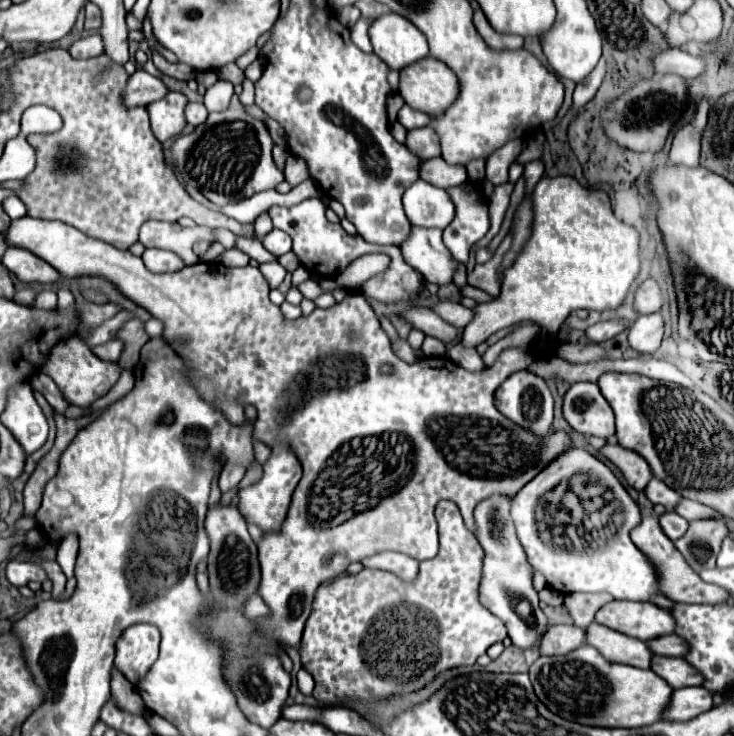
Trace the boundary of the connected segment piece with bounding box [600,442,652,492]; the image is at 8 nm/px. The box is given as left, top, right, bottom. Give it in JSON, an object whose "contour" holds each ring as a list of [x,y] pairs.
{"contour":[[[606,444],[600,448],[600,454],[606,456],[626,478],[626,482],[636,488],[638,492],[644,490],[644,486],[648,484],[648,480],[652,478],[650,466],[644,462],[644,458],[640,454],[636,454],[634,450],[622,448],[618,444]]]}

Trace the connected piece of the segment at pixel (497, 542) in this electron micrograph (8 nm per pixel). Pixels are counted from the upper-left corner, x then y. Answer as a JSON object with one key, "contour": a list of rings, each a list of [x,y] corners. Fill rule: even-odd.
{"contour":[[[496,494],[494,498],[486,498],[486,500],[478,502],[478,506],[474,508],[474,522],[476,522],[474,536],[478,538],[478,542],[486,554],[478,592],[480,592],[482,606],[486,606],[492,614],[496,614],[506,624],[512,644],[526,650],[532,644],[536,644],[538,638],[546,632],[548,622],[546,622],[544,612],[538,606],[538,592],[532,586],[532,566],[530,566],[526,552],[516,536],[514,522],[510,516],[510,504],[512,504],[512,498],[502,498],[502,494]],[[524,598],[532,606],[532,616],[534,616],[532,622],[522,620],[516,614],[516,604]]]}

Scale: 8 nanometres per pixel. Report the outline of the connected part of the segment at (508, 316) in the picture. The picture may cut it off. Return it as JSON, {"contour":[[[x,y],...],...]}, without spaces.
{"contour":[[[544,176],[532,192],[532,212],[534,224],[522,254],[518,254],[518,262],[502,274],[502,292],[490,304],[478,304],[474,308],[474,320],[464,328],[462,342],[464,348],[476,348],[496,330],[514,326],[518,322],[536,322],[544,332],[556,334],[570,312],[586,308],[586,310],[610,310],[618,308],[640,270],[638,260],[638,232],[620,222],[610,208],[610,198],[602,190],[590,190],[580,186],[580,182],[572,176]]]}

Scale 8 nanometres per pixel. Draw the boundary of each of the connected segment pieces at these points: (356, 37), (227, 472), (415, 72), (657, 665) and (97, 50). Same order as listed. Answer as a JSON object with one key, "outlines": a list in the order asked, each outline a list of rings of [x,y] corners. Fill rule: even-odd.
{"outlines":[[[[360,18],[352,30],[350,30],[350,36],[352,36],[352,42],[362,50],[362,52],[372,52],[372,44],[370,44],[370,38],[368,38],[368,28],[370,28],[372,20],[366,20],[366,18]]],[[[226,466],[226,468],[220,472],[220,478],[218,478],[218,488],[220,488],[220,492],[224,494],[224,492],[232,490],[232,488],[242,480],[242,476],[244,476],[244,468],[240,468],[240,466]]],[[[422,58],[406,70],[400,70],[398,94],[412,108],[436,118],[458,96],[458,78],[436,58]]],[[[654,656],[650,670],[654,670],[660,678],[666,678],[666,682],[670,682],[672,688],[702,684],[702,674],[698,674],[684,658]]],[[[92,34],[86,38],[76,40],[70,46],[70,52],[74,58],[92,58],[92,56],[100,56],[102,54],[102,36]]]]}

